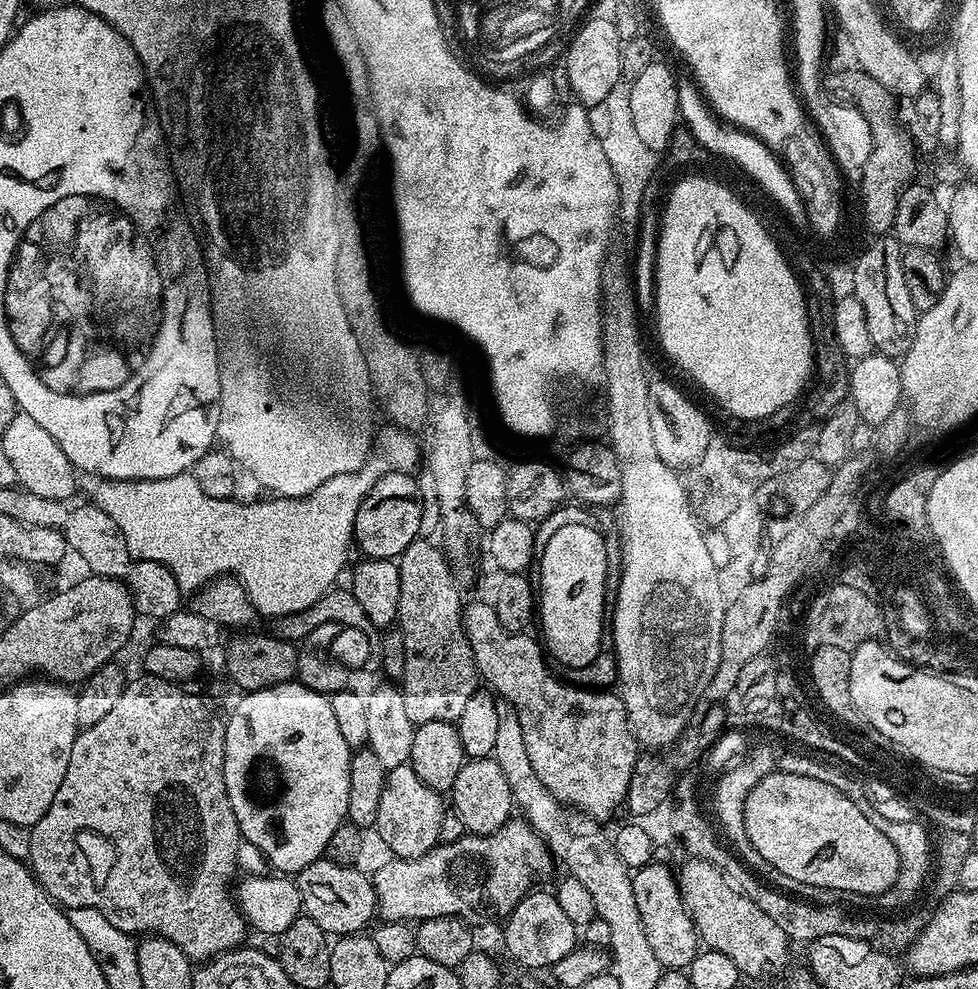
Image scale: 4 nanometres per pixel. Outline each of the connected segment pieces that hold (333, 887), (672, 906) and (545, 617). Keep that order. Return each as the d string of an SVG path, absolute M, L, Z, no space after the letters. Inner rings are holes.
M321 858L313 862L310 866L303 868L302 871L295 873L294 879L298 886L300 907L303 915L309 916L314 922L318 922L320 929L328 933L329 937L339 938L363 933L365 931L364 927L372 919L377 919L376 894L372 890L371 879L367 875L364 877L358 869L359 867L356 866L343 868L326 858Z
M653 862L646 867L639 869L633 875L632 885L634 886L634 902L638 902L638 914L642 918L642 930L646 930L646 938L650 942L650 950L654 950L654 958L658 958L661 969L684 970L694 962L696 953L701 951L702 941L696 935L696 927L686 910L686 906L680 897L680 886L677 877L674 875L667 863Z
M573 522L570 526L562 526L562 530L554 530L554 538L550 538L550 542L546 542L546 546L544 548L539 549L538 552L538 568L540 564L540 584L538 580L538 616L540 612L540 624L542 627L544 627L544 640L543 643L546 645L548 643L548 648L550 651L552 651L552 656L554 659L557 660L560 664L565 664L568 668L585 668L585 670L591 669L593 664L596 661L596 656L599 655L599 653L602 651L602 630L604 628L604 607L606 605L605 600L607 598L607 542L605 540L605 533L600 533L598 529L591 528L588 524L580 524L580 522Z

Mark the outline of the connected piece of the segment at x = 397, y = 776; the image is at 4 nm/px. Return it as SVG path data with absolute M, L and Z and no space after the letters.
M409 763L397 768L387 769L385 785L382 786L382 798L379 799L377 822L374 827L375 834L380 835L380 840L392 851L393 857L401 860L416 860L425 856L429 850L440 843L440 831L442 830L442 818L446 811L446 800L441 793L430 790L418 774L414 774L412 765Z

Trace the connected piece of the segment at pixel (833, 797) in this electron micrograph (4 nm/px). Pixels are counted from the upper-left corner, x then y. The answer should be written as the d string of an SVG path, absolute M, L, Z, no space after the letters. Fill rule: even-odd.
M799 775L797 777L774 776L771 780L765 780L760 788L756 789L748 804L748 831L755 840L756 847L764 854L766 863L774 866L774 870L778 870L782 874L786 874L786 878L794 878L794 882L806 882L806 886L822 886L830 890L838 890L841 894L853 892L856 896L877 896L883 895L895 885L900 879L900 859L898 858L898 850L894 850L894 846L890 841L884 840L880 836L879 831L875 831L874 827L856 813L856 809L852 807L852 802L848 800L846 794L842 794L842 790L836 788L835 784L827 784L826 782L818 782L816 778L806 778Z

